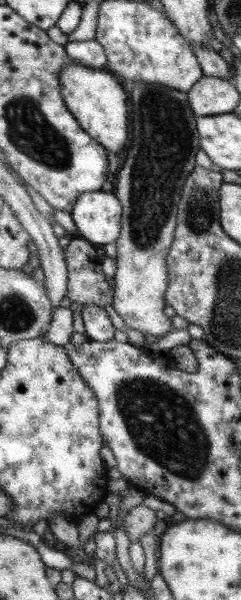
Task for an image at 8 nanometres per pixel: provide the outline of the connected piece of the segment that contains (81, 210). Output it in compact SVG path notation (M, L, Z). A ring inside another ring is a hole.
M113 191L79 195L70 213L77 235L93 246L115 243L120 236L122 205Z

